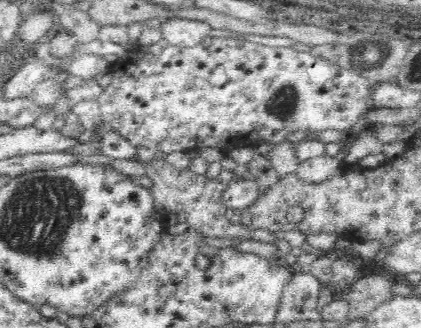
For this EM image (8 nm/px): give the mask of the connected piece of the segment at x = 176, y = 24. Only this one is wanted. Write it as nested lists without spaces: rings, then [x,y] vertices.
[[[167,20],[165,24],[158,25],[161,40],[177,47],[190,47],[209,34],[206,24],[193,20]]]

